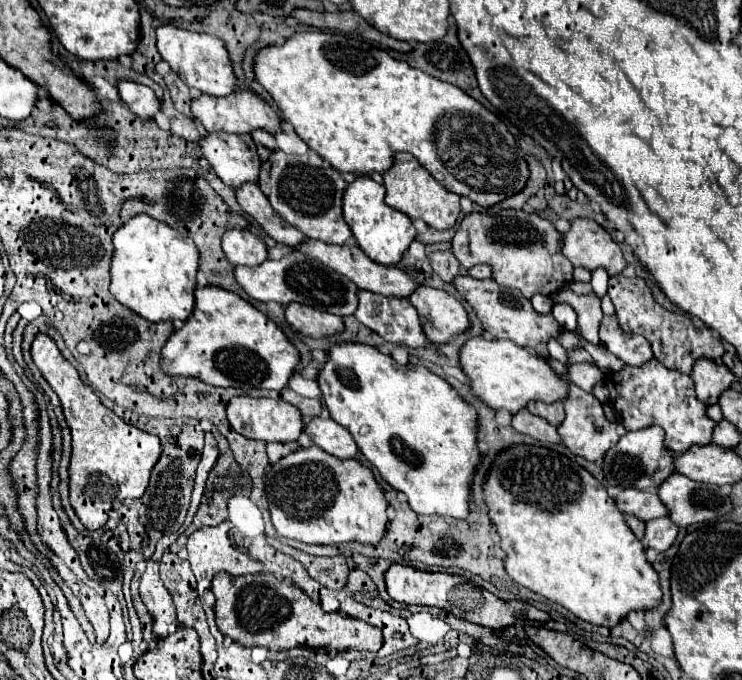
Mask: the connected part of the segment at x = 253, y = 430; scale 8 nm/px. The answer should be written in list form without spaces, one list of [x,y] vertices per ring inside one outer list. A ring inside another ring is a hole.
[[[234,397],[230,399],[228,407],[228,421],[230,425],[242,433],[248,439],[258,439],[258,441],[278,441],[278,443],[290,443],[290,441],[298,441],[304,425],[302,425],[302,415],[300,411],[282,401],[282,399],[256,399],[256,397]]]

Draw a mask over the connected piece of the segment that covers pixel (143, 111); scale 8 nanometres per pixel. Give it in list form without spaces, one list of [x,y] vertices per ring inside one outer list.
[[[118,81],[118,93],[126,107],[136,113],[140,119],[154,119],[154,115],[160,111],[160,103],[154,95],[154,91],[146,85],[134,83],[134,81]]]

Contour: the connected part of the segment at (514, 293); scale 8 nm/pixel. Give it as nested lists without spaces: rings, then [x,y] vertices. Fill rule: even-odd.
[[[466,273],[458,275],[454,285],[456,285],[458,293],[464,295],[464,299],[474,307],[486,333],[490,333],[496,339],[510,339],[510,341],[518,343],[520,347],[528,347],[528,349],[536,351],[540,357],[550,357],[548,341],[558,339],[562,335],[562,325],[552,315],[536,313],[534,307],[530,305],[530,301],[526,297],[522,297],[522,293],[518,293],[518,289],[502,287],[494,279],[478,281],[478,279],[468,277]]]

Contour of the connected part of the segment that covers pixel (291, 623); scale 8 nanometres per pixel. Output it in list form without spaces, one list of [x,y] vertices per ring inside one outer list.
[[[218,573],[212,581],[212,591],[216,595],[214,611],[218,629],[244,647],[260,645],[276,651],[292,647],[378,651],[382,647],[382,631],[378,627],[354,617],[342,617],[338,611],[322,611],[320,603],[312,601],[298,587],[278,581],[272,573],[254,573],[246,577]]]

